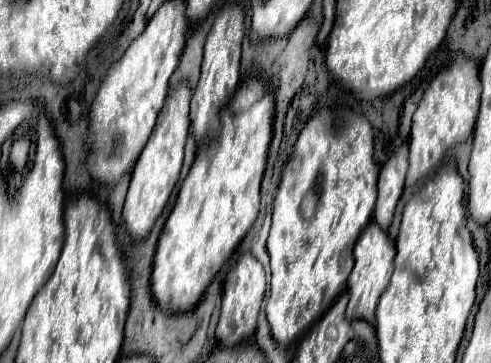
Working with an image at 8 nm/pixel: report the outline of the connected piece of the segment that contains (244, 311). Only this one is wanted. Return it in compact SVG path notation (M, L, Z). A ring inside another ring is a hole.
M251 253L241 255L237 265L231 267L231 271L227 273L227 279L223 285L223 305L221 305L221 317L217 323L217 339L221 345L235 347L255 333L265 287L267 287L267 281L265 281L263 265Z

